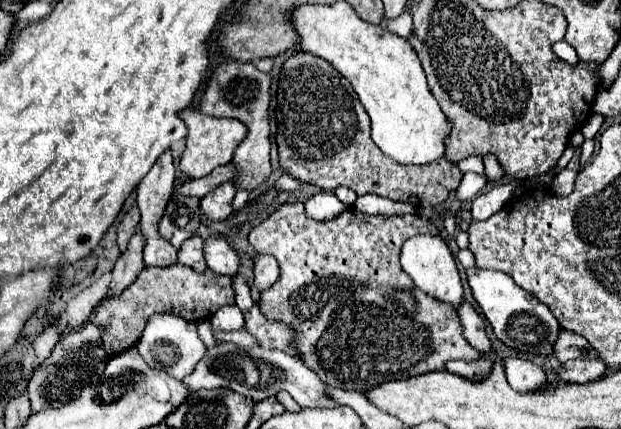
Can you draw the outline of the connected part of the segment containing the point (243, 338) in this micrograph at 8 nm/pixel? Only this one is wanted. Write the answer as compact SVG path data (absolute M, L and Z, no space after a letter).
M233 331L233 333L215 333L215 339L217 341L231 341L235 345L239 345L241 349L247 349L247 347L259 347L257 345L257 339L247 333L247 331Z

